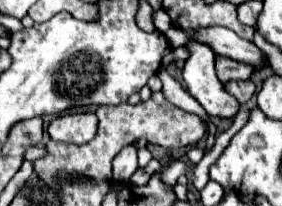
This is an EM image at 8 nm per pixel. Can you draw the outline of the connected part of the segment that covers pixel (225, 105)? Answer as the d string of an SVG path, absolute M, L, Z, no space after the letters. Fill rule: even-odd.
M190 40L186 44L190 52L182 76L188 86L188 92L202 104L202 108L210 116L224 116L232 118L238 112L238 100L226 92L220 84L215 70L215 53L210 46Z

